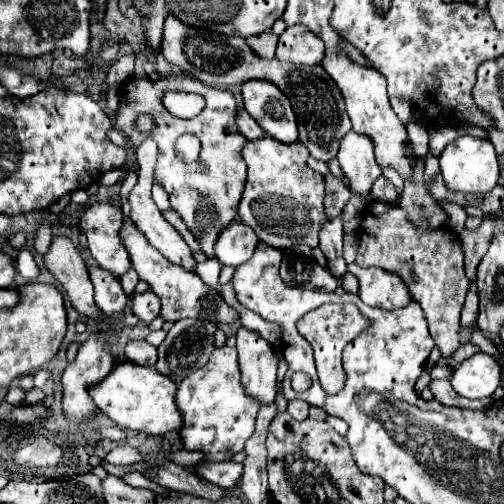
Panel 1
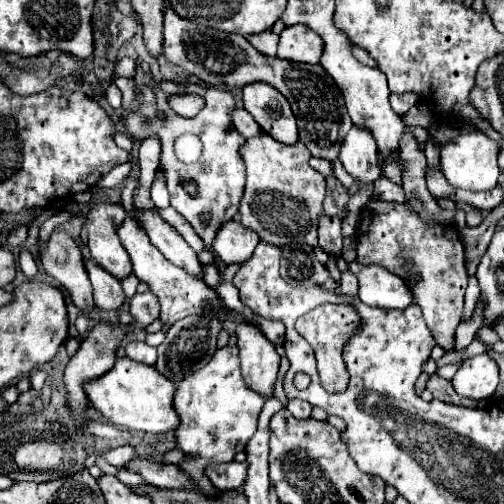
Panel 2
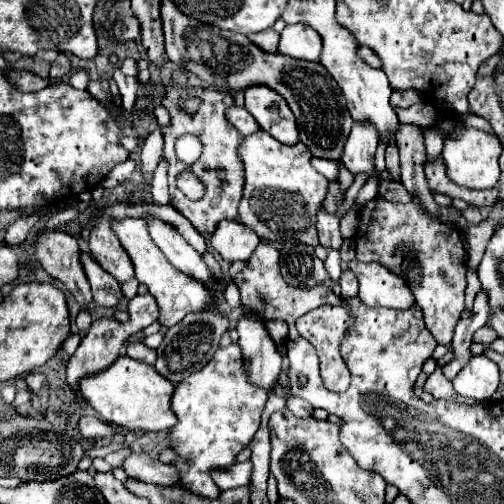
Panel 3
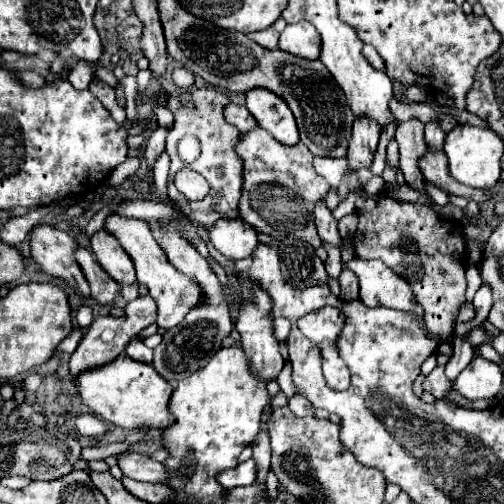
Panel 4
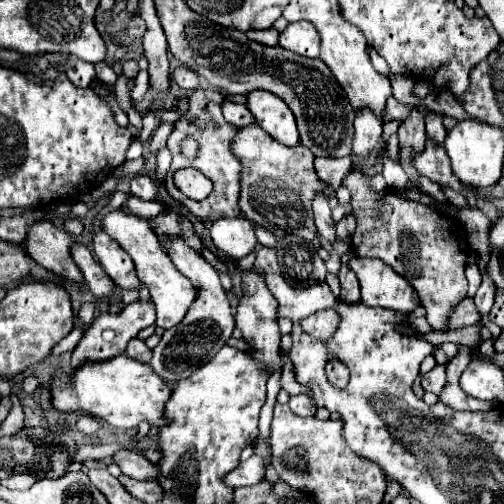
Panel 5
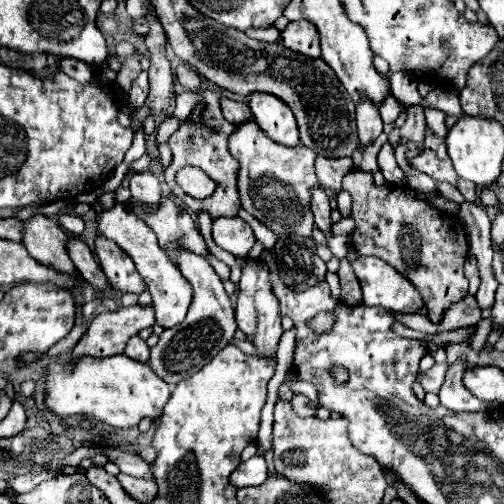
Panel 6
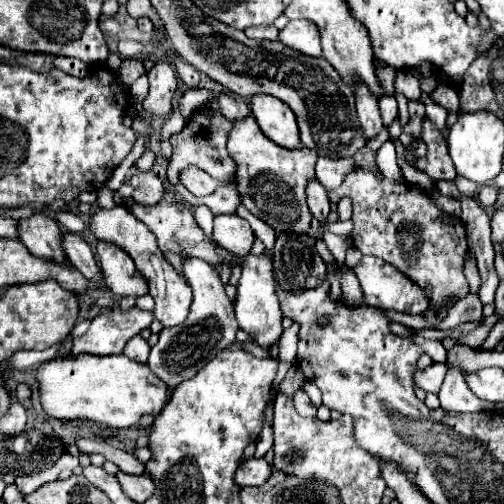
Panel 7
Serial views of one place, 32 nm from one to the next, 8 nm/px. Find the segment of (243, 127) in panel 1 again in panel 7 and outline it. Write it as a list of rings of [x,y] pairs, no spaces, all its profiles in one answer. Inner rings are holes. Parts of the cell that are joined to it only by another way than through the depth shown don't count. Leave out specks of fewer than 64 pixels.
[[[218,94],[216,100],[218,100],[218,108],[220,108],[222,116],[226,120],[230,120],[230,122],[250,114],[250,108],[248,108],[248,104],[242,98],[232,98],[228,94]]]

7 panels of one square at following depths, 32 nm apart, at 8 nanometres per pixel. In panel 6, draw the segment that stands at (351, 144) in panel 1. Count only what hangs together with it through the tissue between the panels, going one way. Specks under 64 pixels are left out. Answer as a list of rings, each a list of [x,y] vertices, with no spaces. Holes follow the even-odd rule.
[[[362,98],[356,104],[356,124],[358,124],[360,146],[368,146],[372,140],[376,140],[380,136],[382,118],[378,114],[378,106],[372,104],[372,100]]]

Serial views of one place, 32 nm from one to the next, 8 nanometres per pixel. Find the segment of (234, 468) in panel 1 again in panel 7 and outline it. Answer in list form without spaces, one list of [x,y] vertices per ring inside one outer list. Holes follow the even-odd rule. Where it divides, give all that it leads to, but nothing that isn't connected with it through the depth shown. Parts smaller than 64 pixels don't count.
[[[250,458],[246,464],[238,466],[236,470],[236,484],[240,486],[262,486],[272,474],[272,466],[260,458]]]

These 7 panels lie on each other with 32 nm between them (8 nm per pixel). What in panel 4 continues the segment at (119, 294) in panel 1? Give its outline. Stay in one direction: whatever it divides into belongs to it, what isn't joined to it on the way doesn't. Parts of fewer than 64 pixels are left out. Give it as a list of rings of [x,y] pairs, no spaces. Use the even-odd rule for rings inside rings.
[[[78,246],[74,256],[76,256],[76,262],[82,268],[82,272],[90,284],[92,298],[100,304],[112,306],[114,298],[118,296],[118,284],[100,268],[100,264],[96,264],[96,260],[88,248]]]

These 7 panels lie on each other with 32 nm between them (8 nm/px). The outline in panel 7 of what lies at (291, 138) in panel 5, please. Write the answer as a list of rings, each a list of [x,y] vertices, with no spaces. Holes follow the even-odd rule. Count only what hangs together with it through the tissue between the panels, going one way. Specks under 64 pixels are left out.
[[[268,94],[252,96],[252,114],[262,132],[282,148],[298,148],[300,134],[294,112],[282,102]]]

